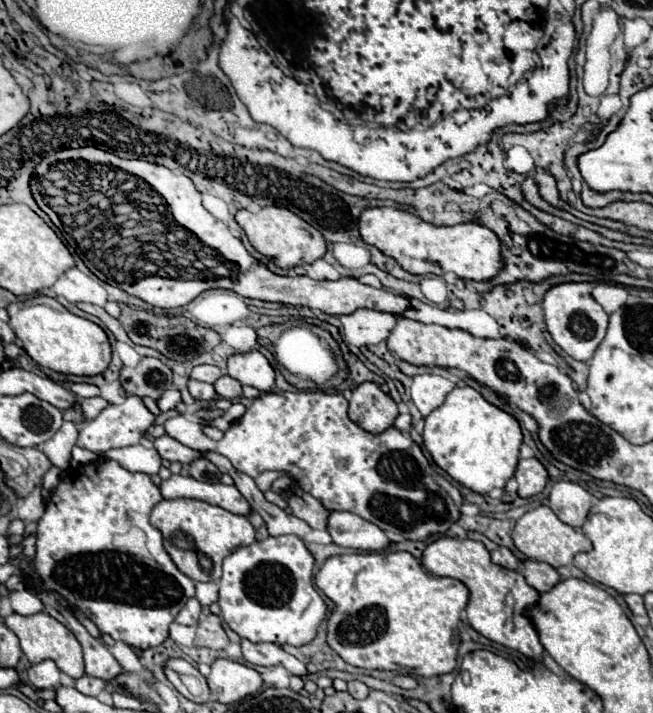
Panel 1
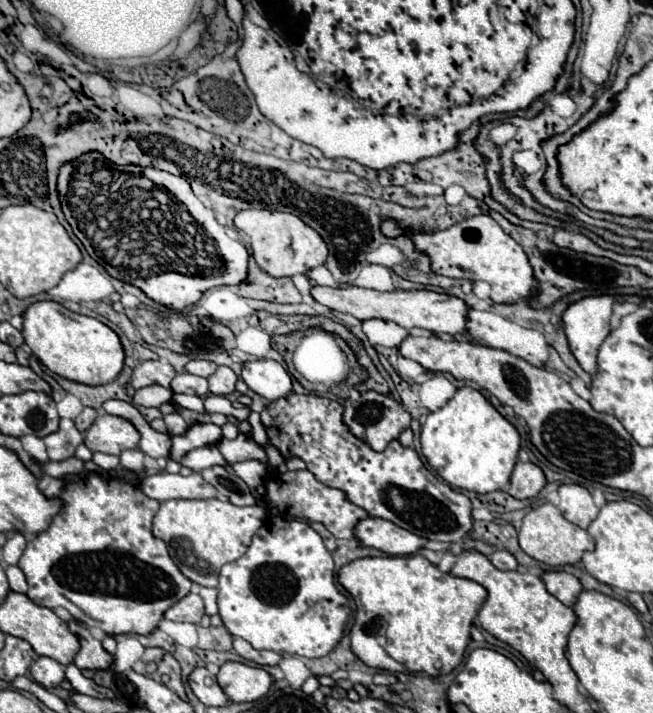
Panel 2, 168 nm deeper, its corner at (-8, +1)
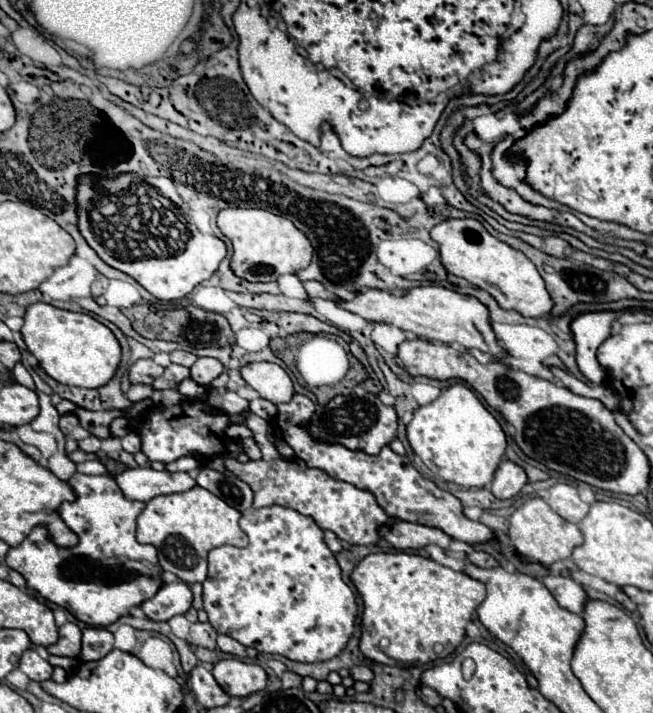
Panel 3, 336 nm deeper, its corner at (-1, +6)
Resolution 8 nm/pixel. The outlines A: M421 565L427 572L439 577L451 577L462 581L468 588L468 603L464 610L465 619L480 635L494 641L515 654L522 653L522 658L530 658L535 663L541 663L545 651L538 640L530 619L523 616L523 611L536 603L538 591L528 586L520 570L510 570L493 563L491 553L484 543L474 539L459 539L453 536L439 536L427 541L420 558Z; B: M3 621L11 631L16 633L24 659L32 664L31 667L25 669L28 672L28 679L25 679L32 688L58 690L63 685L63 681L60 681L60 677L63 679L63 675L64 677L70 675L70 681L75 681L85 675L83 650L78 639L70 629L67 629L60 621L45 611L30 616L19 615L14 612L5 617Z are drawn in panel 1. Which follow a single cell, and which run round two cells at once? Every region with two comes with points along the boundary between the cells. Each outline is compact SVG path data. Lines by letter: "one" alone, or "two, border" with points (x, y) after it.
A: one
B: two, border (32, 664), (49, 658), (62, 675)

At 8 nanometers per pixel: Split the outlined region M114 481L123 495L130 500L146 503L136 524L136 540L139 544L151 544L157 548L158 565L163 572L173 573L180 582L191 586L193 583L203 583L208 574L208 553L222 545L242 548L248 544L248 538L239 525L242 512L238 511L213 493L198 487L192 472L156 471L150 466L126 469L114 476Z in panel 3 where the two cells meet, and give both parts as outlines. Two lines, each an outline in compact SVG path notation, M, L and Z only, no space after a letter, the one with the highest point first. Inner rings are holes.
M150 466L126 469L114 476L114 481L127 499L144 503L158 495L182 493L197 486L192 472L156 471Z
M193 487L182 493L158 495L148 501L145 510L141 512L136 524L136 540L139 544L151 544L157 548L158 565L163 572L173 573L180 582L191 586L193 583L203 583L208 574L208 553L222 545L242 548L248 544L248 538L239 525L242 512L238 511L213 493L203 487Z

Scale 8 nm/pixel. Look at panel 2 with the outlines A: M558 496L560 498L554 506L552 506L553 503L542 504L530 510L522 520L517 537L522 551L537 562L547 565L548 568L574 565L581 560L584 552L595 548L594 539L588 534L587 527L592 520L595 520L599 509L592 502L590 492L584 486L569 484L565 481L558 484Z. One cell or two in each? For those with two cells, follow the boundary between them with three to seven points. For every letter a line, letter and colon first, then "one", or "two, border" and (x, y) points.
A: two, border (556, 503), (559, 511), (569, 521), (586, 529)

